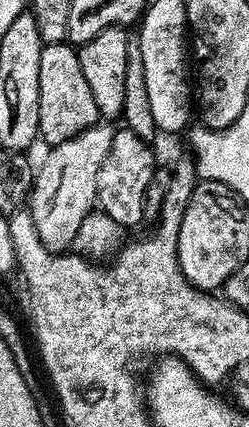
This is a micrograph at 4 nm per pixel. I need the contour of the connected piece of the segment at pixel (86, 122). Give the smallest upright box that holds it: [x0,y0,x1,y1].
[39,43,99,147]

